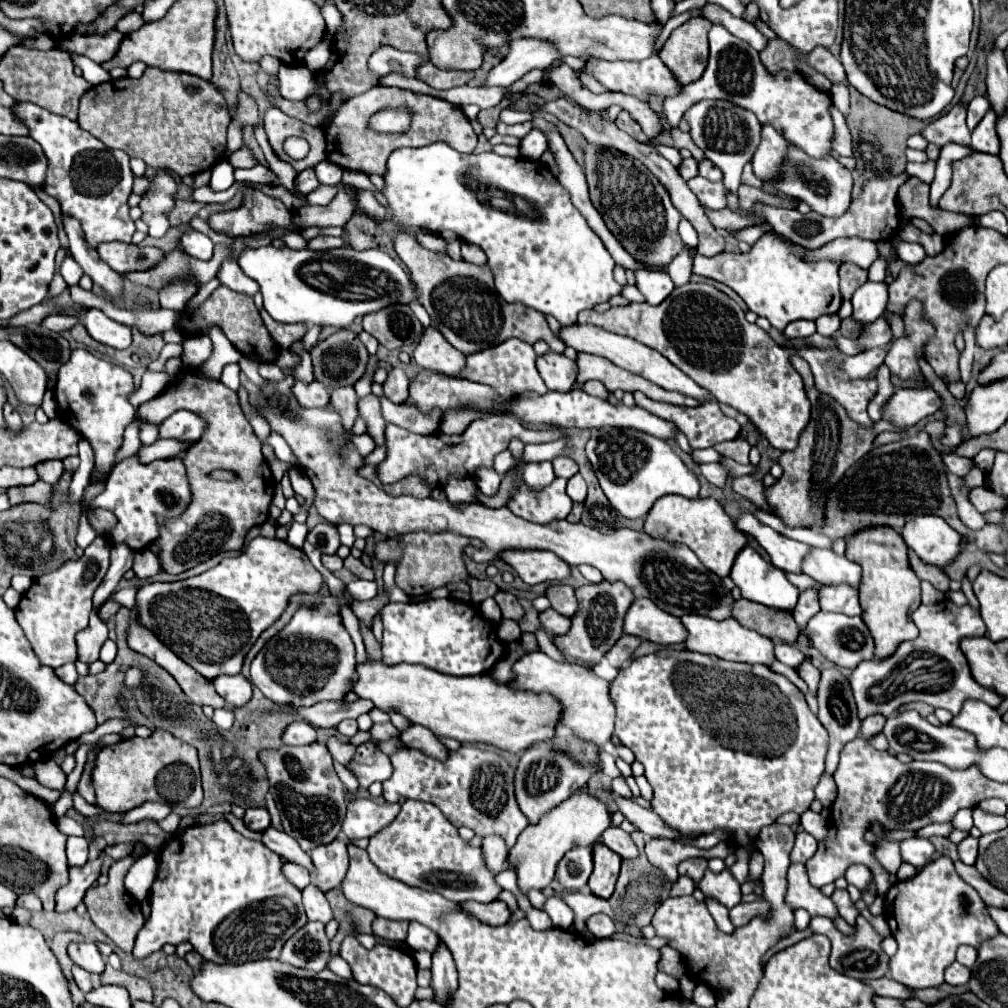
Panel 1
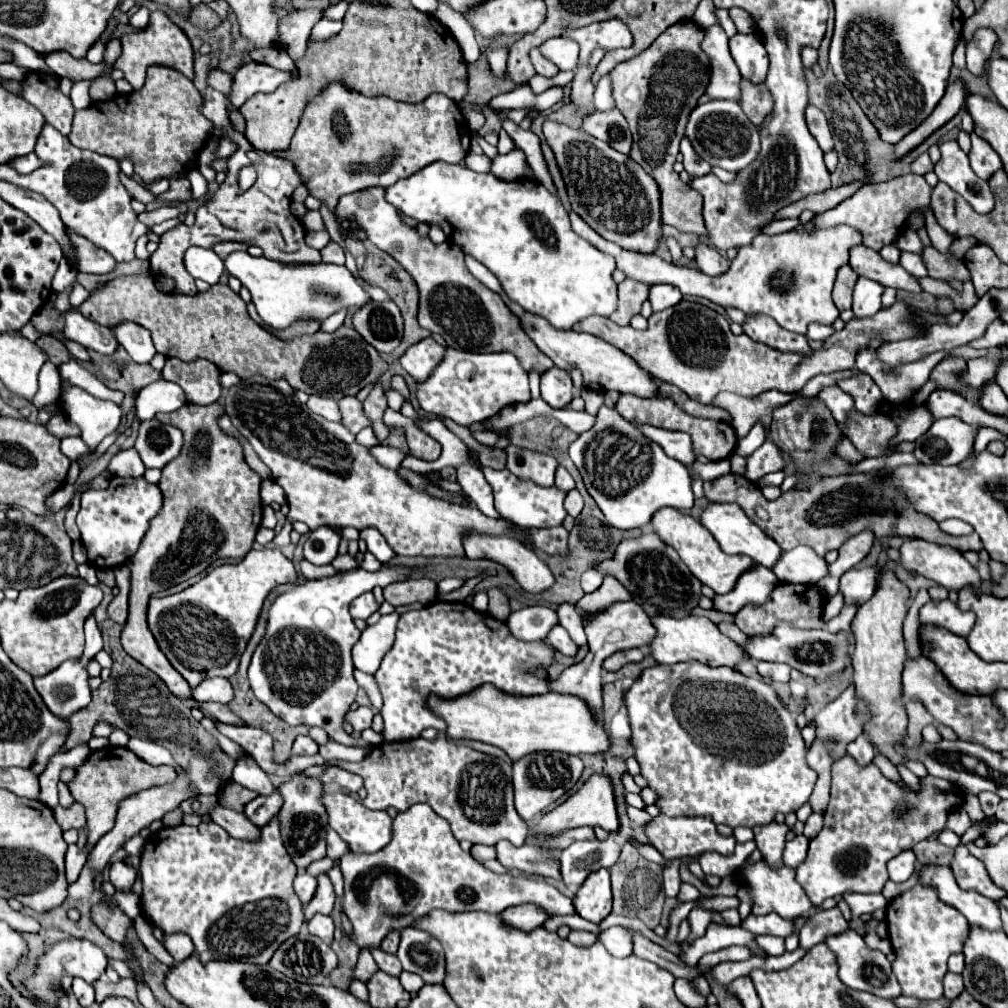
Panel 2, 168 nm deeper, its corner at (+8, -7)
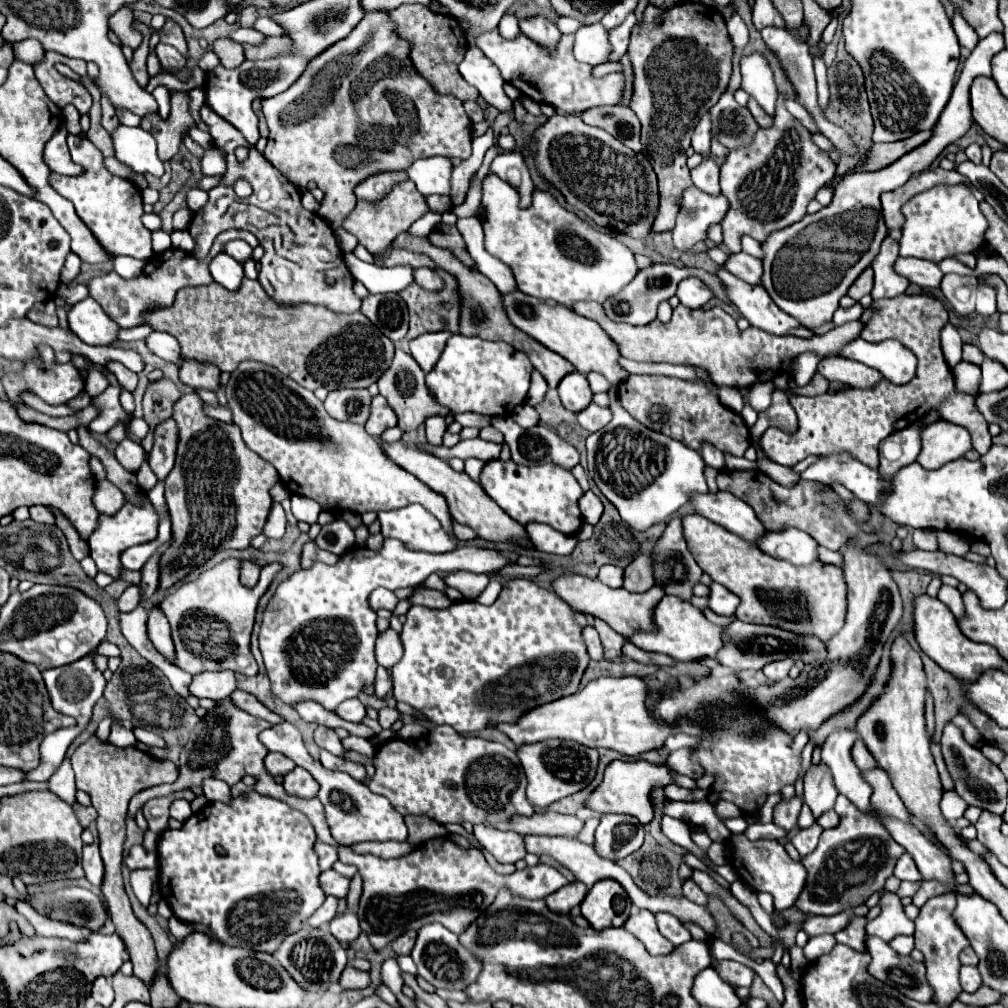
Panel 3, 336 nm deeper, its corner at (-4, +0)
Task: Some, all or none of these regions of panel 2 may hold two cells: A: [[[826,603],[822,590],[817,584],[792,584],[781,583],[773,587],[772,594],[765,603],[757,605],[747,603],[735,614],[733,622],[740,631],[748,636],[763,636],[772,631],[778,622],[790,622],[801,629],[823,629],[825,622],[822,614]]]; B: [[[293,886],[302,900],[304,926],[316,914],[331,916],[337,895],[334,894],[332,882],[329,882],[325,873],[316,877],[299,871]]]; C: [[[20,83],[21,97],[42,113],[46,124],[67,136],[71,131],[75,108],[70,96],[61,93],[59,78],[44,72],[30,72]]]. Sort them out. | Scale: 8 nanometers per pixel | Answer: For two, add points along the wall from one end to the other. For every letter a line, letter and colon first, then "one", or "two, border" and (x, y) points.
A: one
B: two, border (317, 877), (315, 893), (303, 904)
C: one

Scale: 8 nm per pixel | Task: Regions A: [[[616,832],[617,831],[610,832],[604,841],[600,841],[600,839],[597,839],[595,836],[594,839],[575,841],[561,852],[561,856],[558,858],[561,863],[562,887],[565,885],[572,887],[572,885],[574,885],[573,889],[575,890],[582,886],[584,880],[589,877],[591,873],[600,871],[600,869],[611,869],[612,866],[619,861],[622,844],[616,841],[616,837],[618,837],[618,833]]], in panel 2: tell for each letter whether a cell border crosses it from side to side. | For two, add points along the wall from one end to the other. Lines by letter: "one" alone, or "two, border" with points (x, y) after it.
A: one

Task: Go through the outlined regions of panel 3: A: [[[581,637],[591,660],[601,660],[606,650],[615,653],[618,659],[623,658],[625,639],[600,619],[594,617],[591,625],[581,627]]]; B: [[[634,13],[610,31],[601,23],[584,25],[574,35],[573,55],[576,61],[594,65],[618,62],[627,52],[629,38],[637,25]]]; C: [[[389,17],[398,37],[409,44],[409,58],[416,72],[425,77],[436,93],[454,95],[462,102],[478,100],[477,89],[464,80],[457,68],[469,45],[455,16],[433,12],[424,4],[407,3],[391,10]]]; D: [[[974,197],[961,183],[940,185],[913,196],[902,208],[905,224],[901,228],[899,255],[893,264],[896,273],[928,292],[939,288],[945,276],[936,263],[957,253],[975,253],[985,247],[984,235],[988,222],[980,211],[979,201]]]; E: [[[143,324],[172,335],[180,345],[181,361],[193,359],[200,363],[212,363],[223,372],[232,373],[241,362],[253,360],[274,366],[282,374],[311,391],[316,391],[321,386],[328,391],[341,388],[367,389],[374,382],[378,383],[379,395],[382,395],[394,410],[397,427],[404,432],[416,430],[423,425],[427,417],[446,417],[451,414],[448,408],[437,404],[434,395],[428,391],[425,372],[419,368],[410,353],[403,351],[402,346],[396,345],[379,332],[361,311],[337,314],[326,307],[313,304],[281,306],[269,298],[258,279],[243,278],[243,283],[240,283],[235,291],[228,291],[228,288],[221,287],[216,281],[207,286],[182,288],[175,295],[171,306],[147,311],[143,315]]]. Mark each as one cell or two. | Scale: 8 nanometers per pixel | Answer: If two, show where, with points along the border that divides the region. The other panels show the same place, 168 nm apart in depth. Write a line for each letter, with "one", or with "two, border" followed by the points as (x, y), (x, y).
A: two, border (590, 625), (596, 630), (603, 651)
B: two, border (608, 31), (607, 40), (610, 50), (607, 53), (606, 61)
C: one
D: two, border (898, 255), (913, 256), (935, 263)
E: two, border (396, 345), (391, 363), (379, 376), (378, 382)

